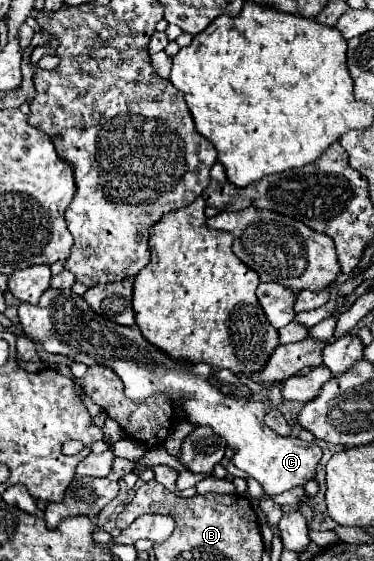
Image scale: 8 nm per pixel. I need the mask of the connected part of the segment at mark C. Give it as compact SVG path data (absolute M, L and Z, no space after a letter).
M48 288L38 304L22 302L18 306L18 318L24 334L40 344L48 354L64 354L72 360L84 362L86 366L110 366L122 378L128 398L142 402L150 394L162 392L172 400L180 400L192 424L212 426L228 446L236 448L232 464L260 482L268 496L304 486L308 480L316 478L318 458L322 456L320 446L314 442L302 442L294 436L284 438L274 434L264 424L264 404L246 400L248 388L238 380L238 376L230 374L230 370L214 370L208 364L174 362L170 356L148 344L138 326L126 328L106 322L72 290Z

